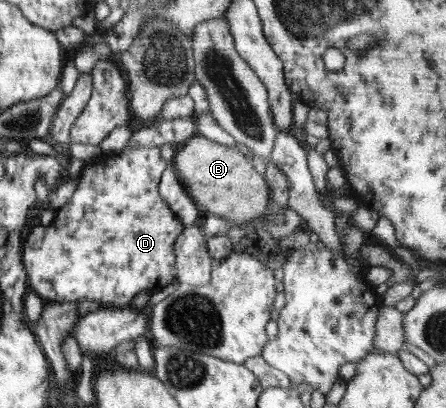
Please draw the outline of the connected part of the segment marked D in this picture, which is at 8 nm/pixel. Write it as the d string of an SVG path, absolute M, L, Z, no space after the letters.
M126 145L126 147L124 147L122 151L118 151L118 153L114 152L104 158L102 155L99 155L89 160L78 177L79 183L69 203L58 208L53 219L45 221L42 226L36 226L36 228L30 232L28 242L24 244L24 256L26 256L26 258L23 258L23 263L28 275L28 285L30 289L40 295L41 299L44 301L83 303L93 307L104 304L106 308L124 309L131 306L134 298L136 298L140 292L154 294L161 288L164 288L164 286L174 283L177 278L177 266L173 246L185 225L182 224L176 214L170 210L170 207L164 202L164 199L159 193L161 176L168 165L166 159L162 159L159 147L153 145L147 145L146 148Z

